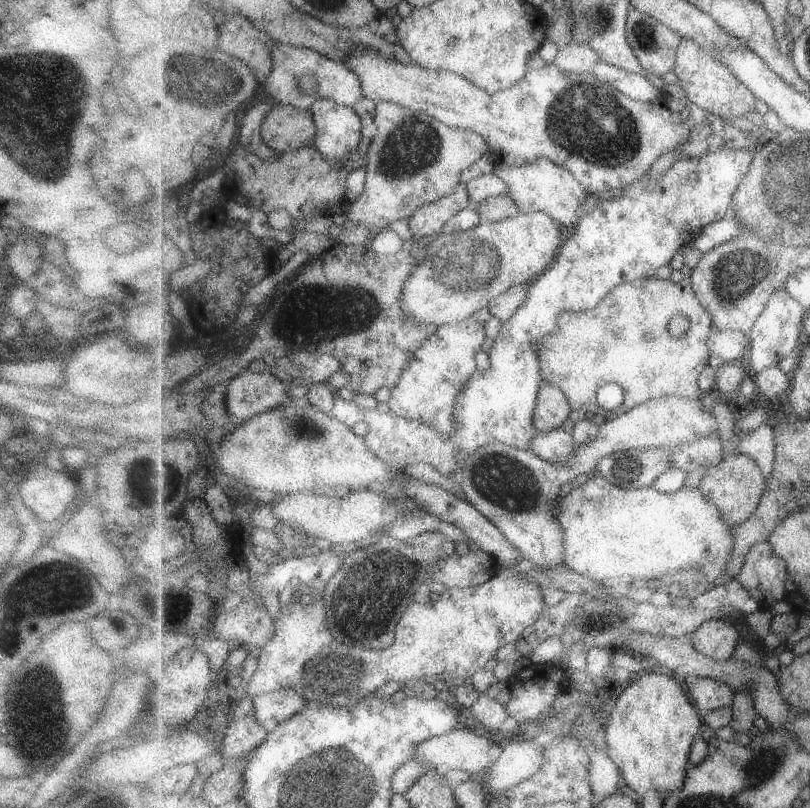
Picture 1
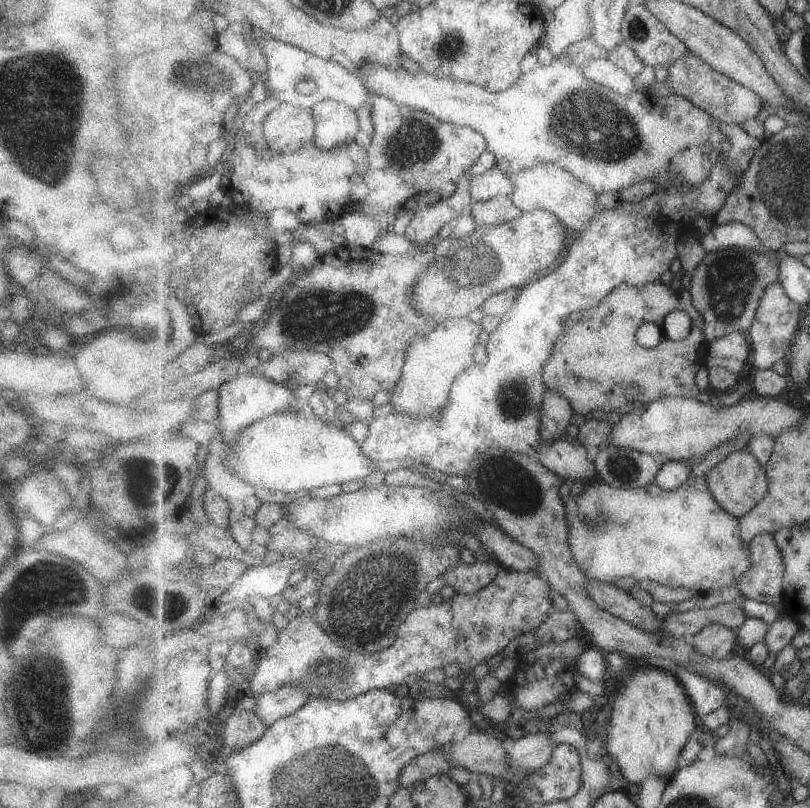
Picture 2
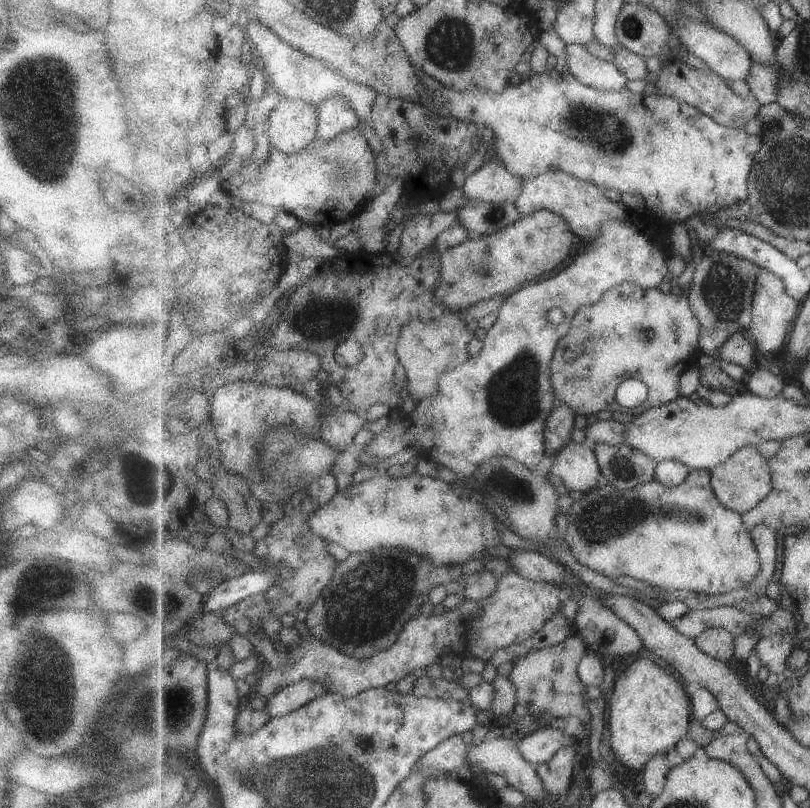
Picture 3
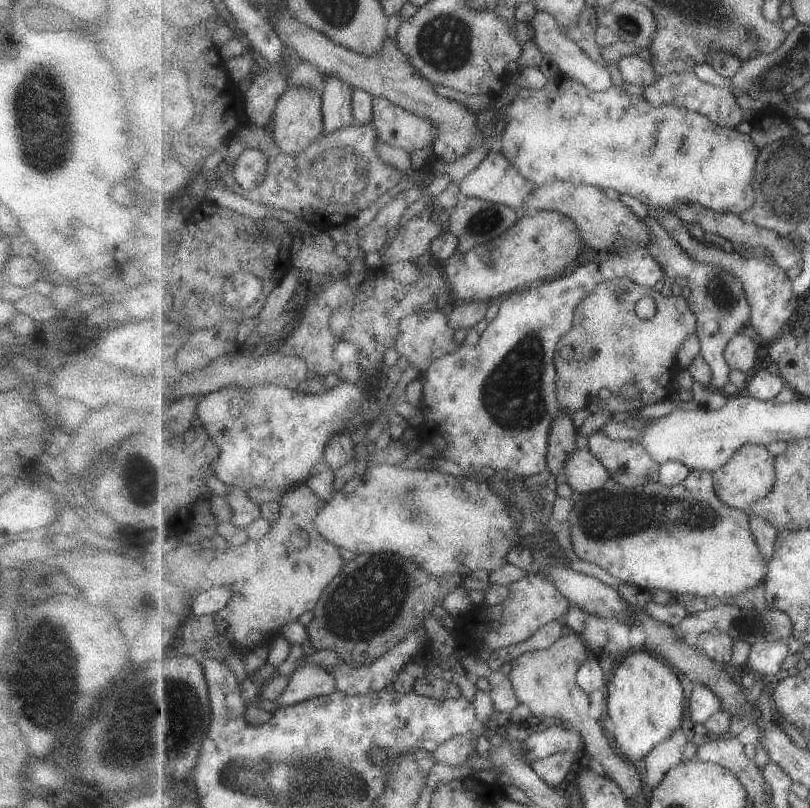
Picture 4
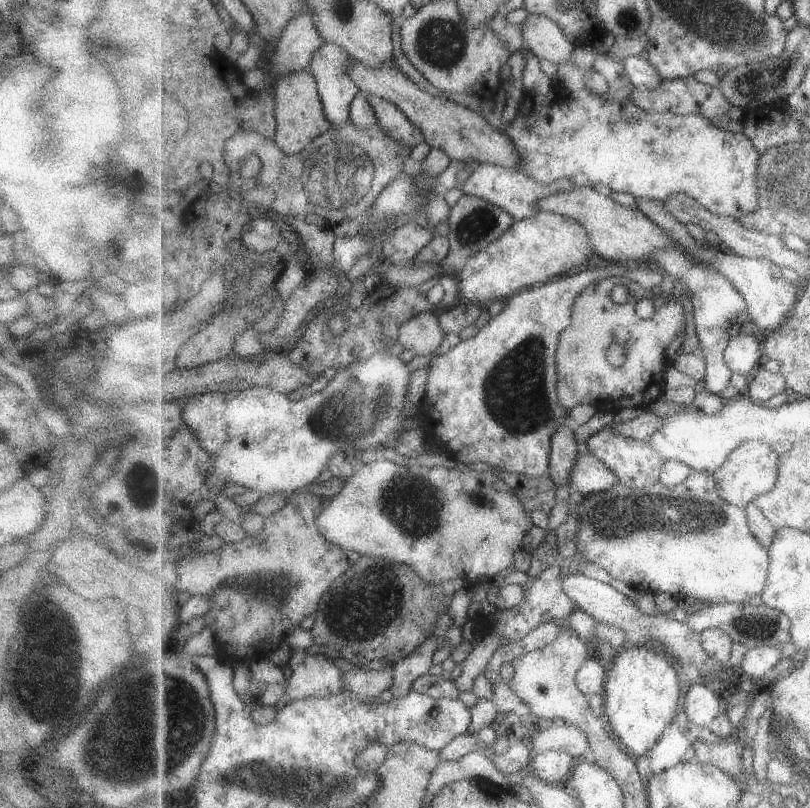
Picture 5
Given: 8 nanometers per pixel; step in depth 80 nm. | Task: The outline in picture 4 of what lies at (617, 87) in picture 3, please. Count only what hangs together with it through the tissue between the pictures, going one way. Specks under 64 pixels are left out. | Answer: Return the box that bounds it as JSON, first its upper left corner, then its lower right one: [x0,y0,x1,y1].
[528,10,613,92]

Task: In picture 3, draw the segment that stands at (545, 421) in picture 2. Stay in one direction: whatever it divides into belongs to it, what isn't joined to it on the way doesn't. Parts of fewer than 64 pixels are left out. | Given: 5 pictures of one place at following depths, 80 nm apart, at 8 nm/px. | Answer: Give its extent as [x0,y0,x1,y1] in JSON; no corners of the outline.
[544,402,576,458]

